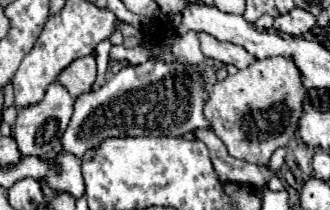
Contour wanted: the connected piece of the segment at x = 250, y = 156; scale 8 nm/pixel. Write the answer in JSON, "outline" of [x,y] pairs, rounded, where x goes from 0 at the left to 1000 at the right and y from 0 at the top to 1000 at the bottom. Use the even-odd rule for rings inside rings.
{"outline":[[[830,267],[806,286],[776,286],[752,324],[721,333],[709,362],[691,362],[673,390],[655,390],[642,410],[636,467],[624,476],[618,505],[618,552],[642,581],[642,610],[655,648],[685,686],[697,743],[715,743],[727,762],[806,790],[818,771],[818,743],[830,714],[867,695],[891,648],[897,648],[897,590],[903,562],[915,552],[915,495],[921,495],[927,419],[915,400],[909,333],[897,324],[897,295],[885,276],[861,267]],[[836,486],[861,486],[861,505],[879,524],[879,571],[867,590],[867,619],[836,648],[806,648],[806,657],[752,657],[752,629],[739,619],[739,552],[745,533],[764,524],[806,524],[830,505]]]}

